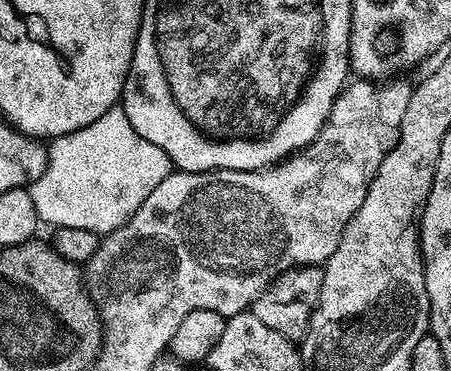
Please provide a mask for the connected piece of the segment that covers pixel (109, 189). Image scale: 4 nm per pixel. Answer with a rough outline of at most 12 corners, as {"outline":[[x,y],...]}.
{"outline":[[120,106],[48,145],[38,221],[108,234],[171,171]]}

